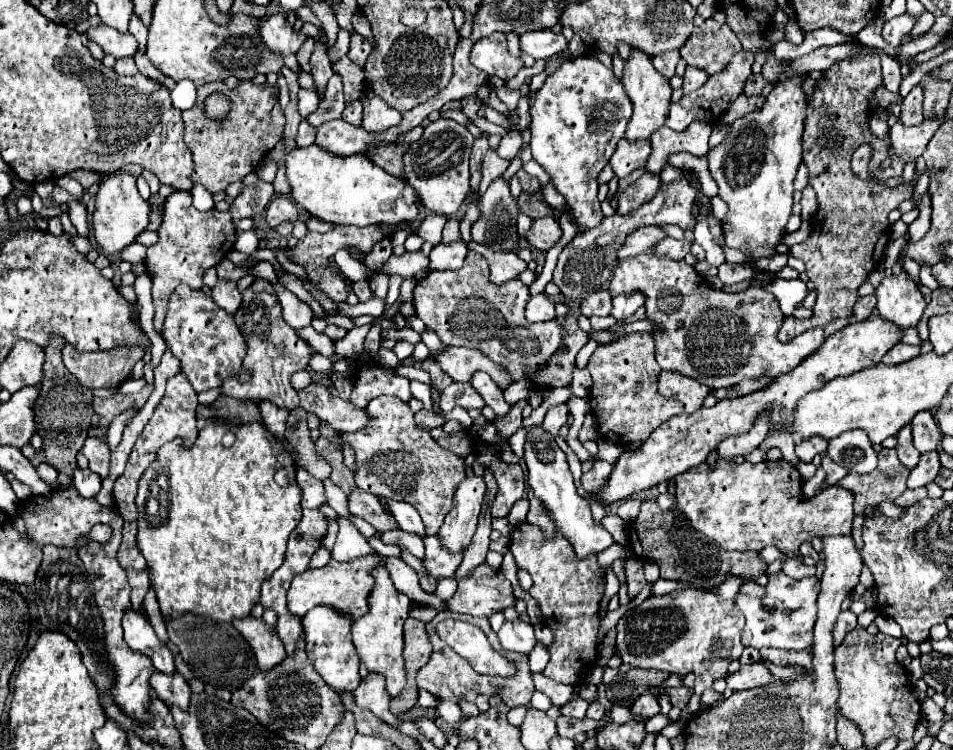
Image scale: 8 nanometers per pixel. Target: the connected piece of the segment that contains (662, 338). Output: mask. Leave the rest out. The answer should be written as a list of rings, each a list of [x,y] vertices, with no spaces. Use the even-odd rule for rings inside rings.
[[[648,250],[640,256],[620,260],[608,292],[612,296],[632,292],[646,296],[646,320],[656,324],[652,338],[656,342],[656,362],[662,370],[680,372],[700,380],[710,390],[718,390],[764,374],[774,380],[796,368],[804,356],[812,354],[824,342],[822,328],[810,328],[808,336],[794,336],[790,342],[780,342],[778,330],[784,314],[774,294],[762,288],[748,288],[736,294],[716,290],[684,260],[660,260],[652,252]]]

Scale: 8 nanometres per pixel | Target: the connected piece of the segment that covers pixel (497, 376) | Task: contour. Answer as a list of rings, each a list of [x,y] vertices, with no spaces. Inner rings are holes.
[[[446,346],[438,354],[430,352],[428,358],[434,360],[456,382],[470,382],[472,374],[482,370],[488,372],[500,384],[500,388],[508,388],[508,376],[504,376],[504,372],[500,372],[500,368],[496,368],[496,364],[492,364],[492,360],[488,360],[482,352]]]

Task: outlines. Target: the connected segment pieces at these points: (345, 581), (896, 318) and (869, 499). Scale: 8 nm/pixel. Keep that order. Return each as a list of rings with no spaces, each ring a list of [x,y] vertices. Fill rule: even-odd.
[[[366,554],[366,556],[360,556],[356,560],[348,560],[348,562],[330,560],[322,568],[306,570],[306,572],[298,574],[290,584],[288,610],[292,610],[298,618],[302,618],[310,608],[314,608],[318,604],[328,604],[328,606],[334,606],[336,610],[350,612],[352,618],[356,620],[368,612],[368,596],[374,588],[372,570],[378,566],[384,566],[384,556]]]
[[[906,274],[884,278],[876,288],[876,296],[880,316],[894,322],[898,328],[916,328],[926,310],[922,292]]]
[[[880,456],[880,464],[878,464],[878,468],[874,472],[870,472],[870,474],[848,472],[838,482],[838,486],[850,490],[856,496],[856,500],[854,500],[854,514],[856,516],[864,516],[864,508],[866,506],[876,506],[876,504],[880,504],[884,500],[898,498],[906,490],[906,478],[908,478],[908,474],[910,474],[910,470],[904,468],[900,464],[900,460],[896,460],[896,456]]]

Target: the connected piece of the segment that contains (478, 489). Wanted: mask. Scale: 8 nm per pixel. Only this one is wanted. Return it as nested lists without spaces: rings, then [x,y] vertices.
[[[480,476],[466,478],[454,496],[454,504],[444,518],[444,524],[438,530],[438,540],[448,552],[462,552],[468,548],[482,506],[486,484]]]

